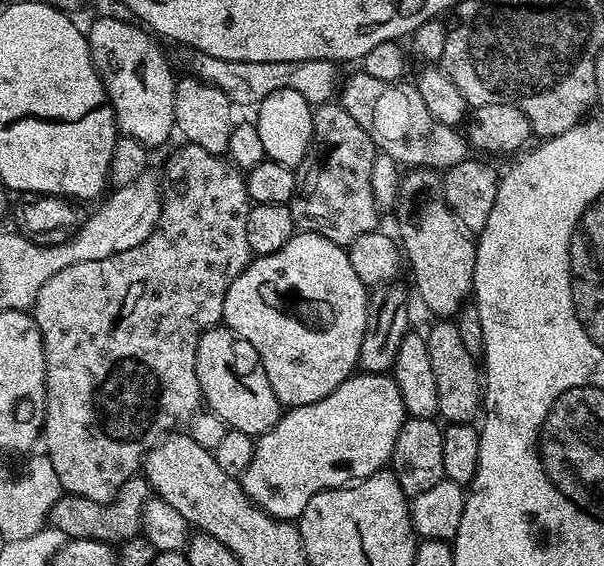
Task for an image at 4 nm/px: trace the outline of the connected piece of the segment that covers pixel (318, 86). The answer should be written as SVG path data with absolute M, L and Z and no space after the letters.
M208 53L198 54L199 69L197 76L205 83L217 87L227 93L232 106L251 105L257 107L273 91L301 91L305 99L312 107L326 105L331 97L340 92L341 76L340 66L334 61L322 61L321 59L309 59L308 61L282 61L281 63L249 63L248 61L230 61L229 59L217 59Z

